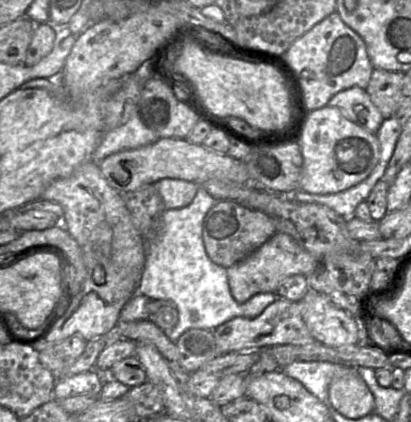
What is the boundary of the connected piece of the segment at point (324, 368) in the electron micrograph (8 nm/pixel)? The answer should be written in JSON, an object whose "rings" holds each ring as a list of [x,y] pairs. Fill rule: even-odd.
{"rings":[[[297,361],[279,368],[286,375],[301,382],[306,389],[325,405],[332,405],[329,399],[329,387],[335,376],[347,374],[355,367],[323,361]]]}

